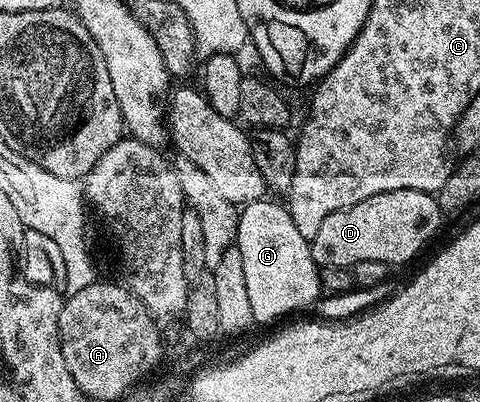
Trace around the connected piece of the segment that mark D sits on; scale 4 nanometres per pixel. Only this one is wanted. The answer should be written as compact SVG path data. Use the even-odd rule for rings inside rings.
M393 189L389 193L377 193L349 205L349 209L337 209L321 221L317 237L310 240L313 261L320 269L325 266L354 268L359 261L381 261L388 265L407 263L445 222L439 210L436 196L430 191L417 189Z

